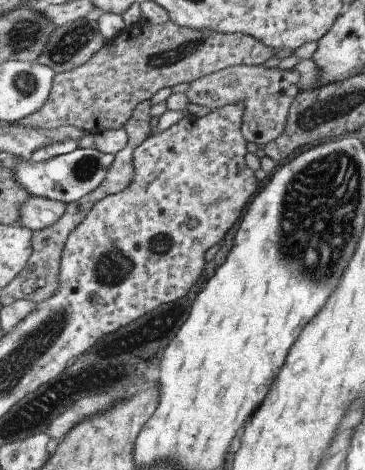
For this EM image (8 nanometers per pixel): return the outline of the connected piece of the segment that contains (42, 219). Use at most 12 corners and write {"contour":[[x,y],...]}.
{"contour":[[32,195],[19,207],[17,224],[32,232],[63,216],[62,202]]}

